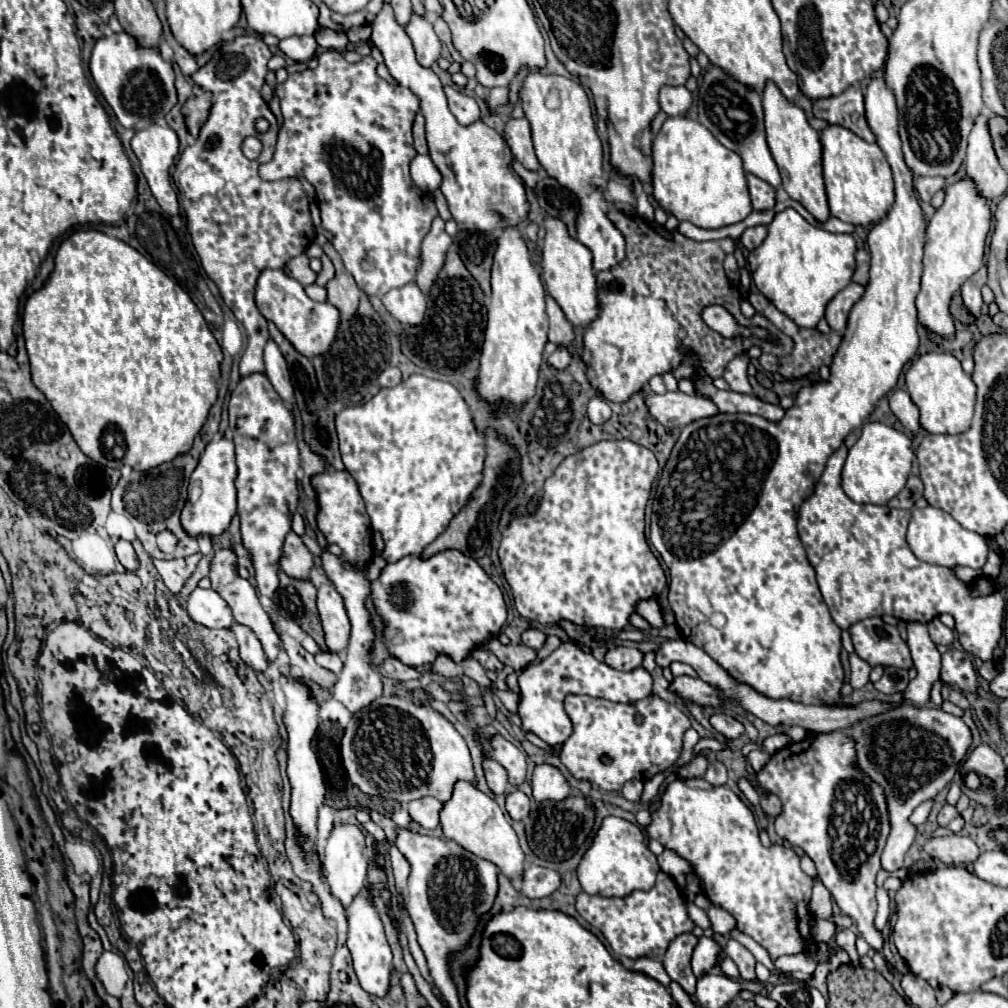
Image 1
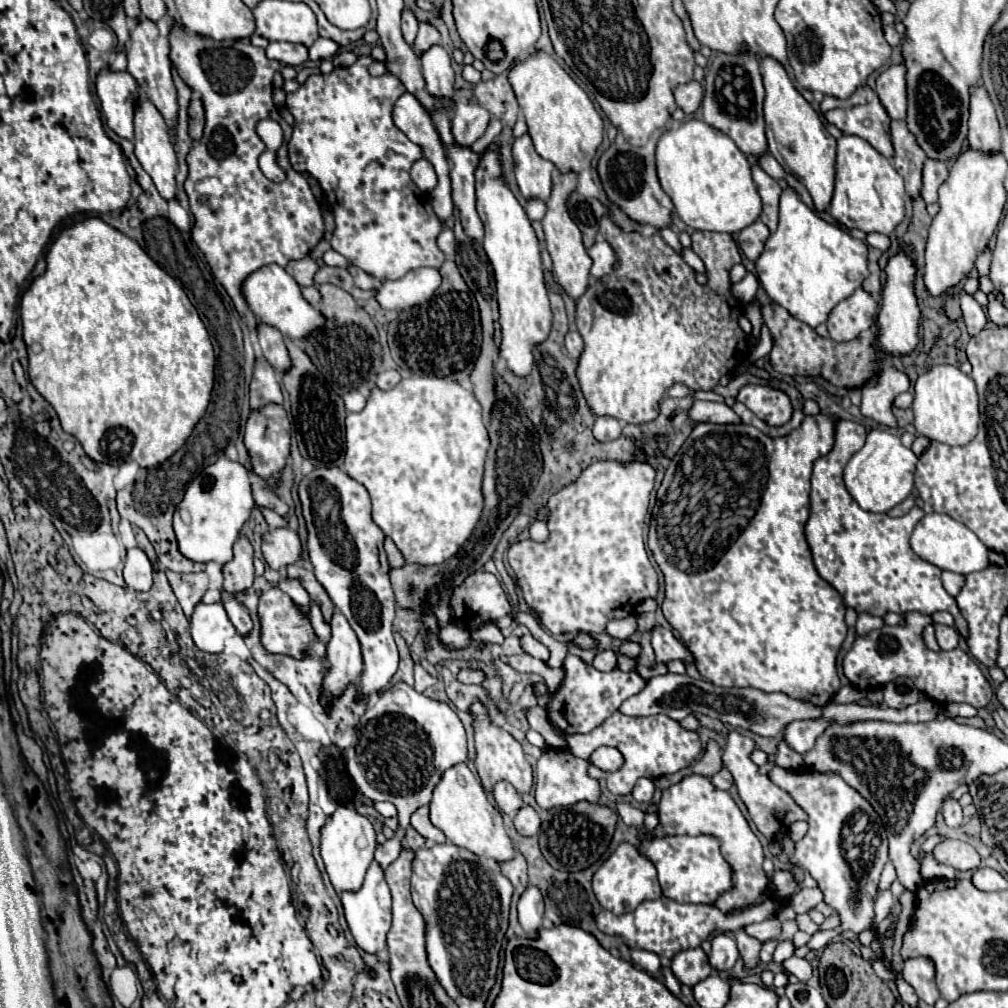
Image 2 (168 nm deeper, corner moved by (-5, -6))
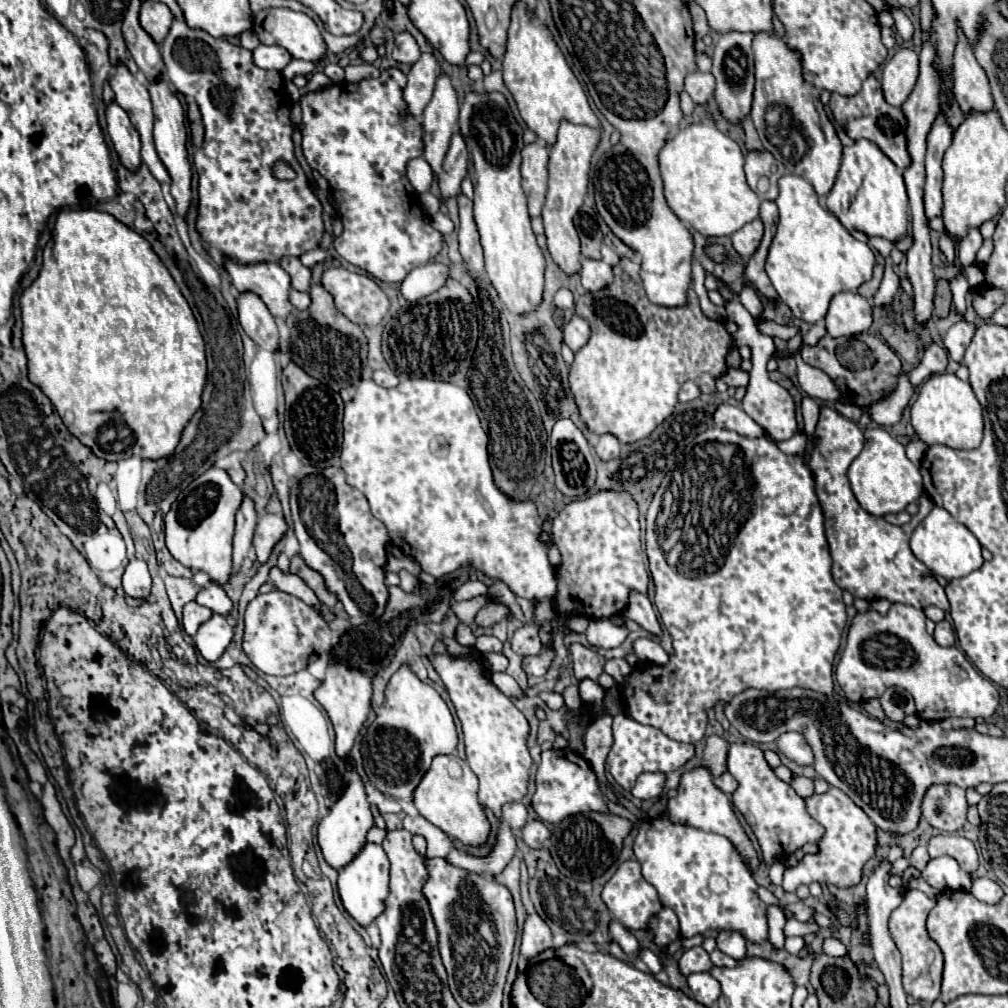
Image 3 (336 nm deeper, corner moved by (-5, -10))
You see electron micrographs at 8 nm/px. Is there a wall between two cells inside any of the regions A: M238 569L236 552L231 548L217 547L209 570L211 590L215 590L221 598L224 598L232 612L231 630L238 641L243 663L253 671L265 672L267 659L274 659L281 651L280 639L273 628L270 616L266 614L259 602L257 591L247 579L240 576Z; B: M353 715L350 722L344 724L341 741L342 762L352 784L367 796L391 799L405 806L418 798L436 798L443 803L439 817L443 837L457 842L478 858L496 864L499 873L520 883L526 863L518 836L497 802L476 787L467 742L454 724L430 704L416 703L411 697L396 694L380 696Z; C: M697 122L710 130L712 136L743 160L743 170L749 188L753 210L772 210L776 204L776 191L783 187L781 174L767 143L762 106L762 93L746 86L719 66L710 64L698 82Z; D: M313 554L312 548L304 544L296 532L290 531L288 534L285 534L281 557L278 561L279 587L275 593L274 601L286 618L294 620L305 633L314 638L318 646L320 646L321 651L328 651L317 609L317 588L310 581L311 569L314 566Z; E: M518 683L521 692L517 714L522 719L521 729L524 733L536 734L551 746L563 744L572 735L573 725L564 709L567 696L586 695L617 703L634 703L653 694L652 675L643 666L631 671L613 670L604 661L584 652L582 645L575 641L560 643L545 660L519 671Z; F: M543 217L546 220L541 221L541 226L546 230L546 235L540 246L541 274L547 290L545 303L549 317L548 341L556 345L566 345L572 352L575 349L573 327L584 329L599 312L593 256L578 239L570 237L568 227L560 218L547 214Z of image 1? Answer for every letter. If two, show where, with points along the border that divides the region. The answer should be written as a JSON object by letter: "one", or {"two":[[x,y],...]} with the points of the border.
{"A":{"two":[[233,621],[235,620],[243,625],[247,625],[253,631],[267,658]]},"B":{"two":[[474,782],[458,779],[452,785],[451,793],[443,803]]},"C":{"two":[[746,173],[751,172],[761,177],[776,189]]},"D":{"two":[[279,569],[281,568],[291,577],[309,579]]},"E":"one","F":{"two":[[547,293],[560,309],[573,326]]}}

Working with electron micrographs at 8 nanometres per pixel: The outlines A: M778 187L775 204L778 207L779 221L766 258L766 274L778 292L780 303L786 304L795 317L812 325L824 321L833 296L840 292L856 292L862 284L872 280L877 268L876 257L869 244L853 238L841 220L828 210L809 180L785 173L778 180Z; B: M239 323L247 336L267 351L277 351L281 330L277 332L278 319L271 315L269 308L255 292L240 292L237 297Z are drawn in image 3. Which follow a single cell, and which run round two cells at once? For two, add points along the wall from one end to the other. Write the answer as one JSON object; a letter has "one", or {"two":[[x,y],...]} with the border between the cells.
{"A":"one","B":"one"}

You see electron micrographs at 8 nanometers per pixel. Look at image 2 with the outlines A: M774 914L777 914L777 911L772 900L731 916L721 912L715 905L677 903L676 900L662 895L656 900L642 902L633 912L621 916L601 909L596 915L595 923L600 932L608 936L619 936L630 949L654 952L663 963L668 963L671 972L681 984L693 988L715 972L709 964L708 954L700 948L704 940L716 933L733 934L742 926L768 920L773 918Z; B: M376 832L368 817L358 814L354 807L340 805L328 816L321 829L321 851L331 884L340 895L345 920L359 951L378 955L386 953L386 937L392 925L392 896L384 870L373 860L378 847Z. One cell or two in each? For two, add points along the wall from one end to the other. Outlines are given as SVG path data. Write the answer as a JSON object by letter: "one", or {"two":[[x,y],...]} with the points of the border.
{"A":{"two":[[699,947],[683,949],[667,962]]},"B":{"two":[[373,860],[366,870],[361,886],[354,892],[344,891],[340,895]]}}

